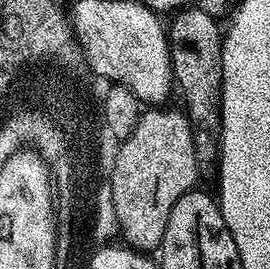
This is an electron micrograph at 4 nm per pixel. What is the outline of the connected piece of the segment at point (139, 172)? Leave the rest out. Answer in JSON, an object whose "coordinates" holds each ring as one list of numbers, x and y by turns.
{"coordinates":[[150,106,138,117,138,124,130,136,121,141,118,153,114,156,114,170,108,179,112,186,112,197,116,206,116,218,121,235,126,235,129,243,142,250,157,249,164,238,164,226,168,226,168,214,172,206,185,192,191,191,198,180,198,148,194,145,196,135,190,117,181,107]]}

